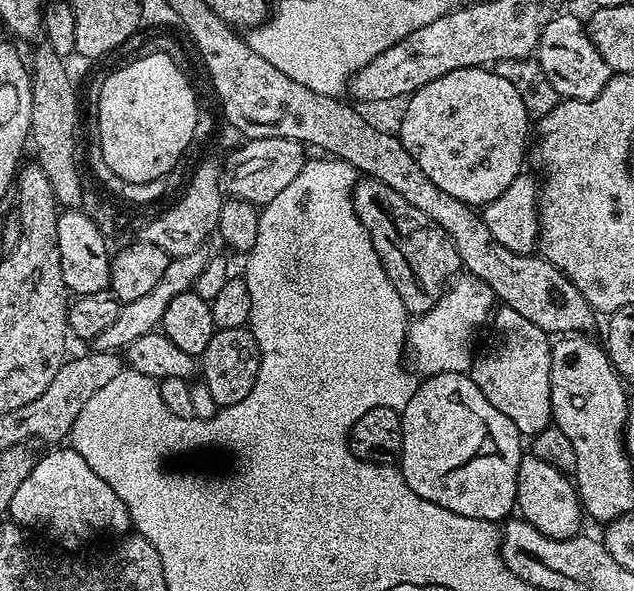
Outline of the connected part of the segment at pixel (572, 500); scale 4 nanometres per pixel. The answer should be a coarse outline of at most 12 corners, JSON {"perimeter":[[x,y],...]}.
{"perimeter":[[545,460],[519,465],[523,521],[557,540],[585,522],[574,481]]}

